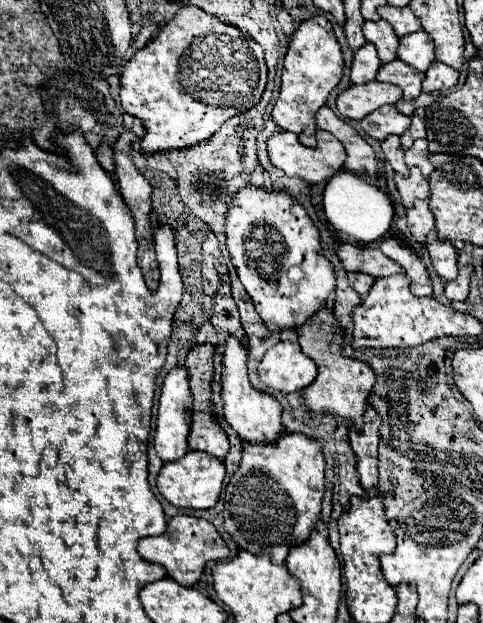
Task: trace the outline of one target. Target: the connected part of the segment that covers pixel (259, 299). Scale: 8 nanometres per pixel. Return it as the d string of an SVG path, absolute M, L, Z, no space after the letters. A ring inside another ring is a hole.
M243 188L227 212L227 250L241 284L251 296L261 320L273 332L295 330L327 304L335 290L335 270L321 254L319 230L305 208L285 192ZM289 268L301 268L301 278L289 278Z

